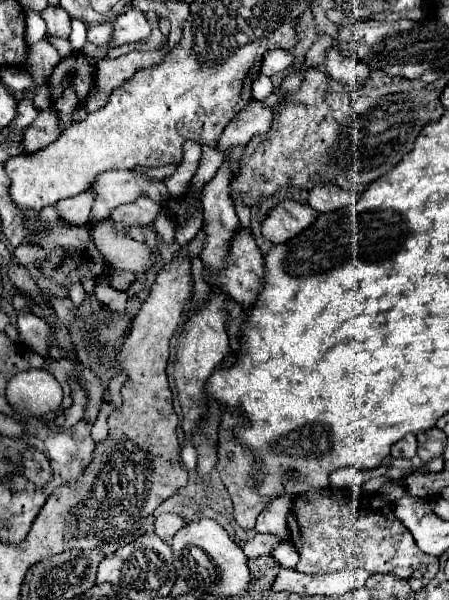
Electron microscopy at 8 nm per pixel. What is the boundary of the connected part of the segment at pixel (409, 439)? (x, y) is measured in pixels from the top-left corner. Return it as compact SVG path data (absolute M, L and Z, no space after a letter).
M406 434L402 440L398 440L392 446L392 458L412 458L416 456L416 436L414 434Z

